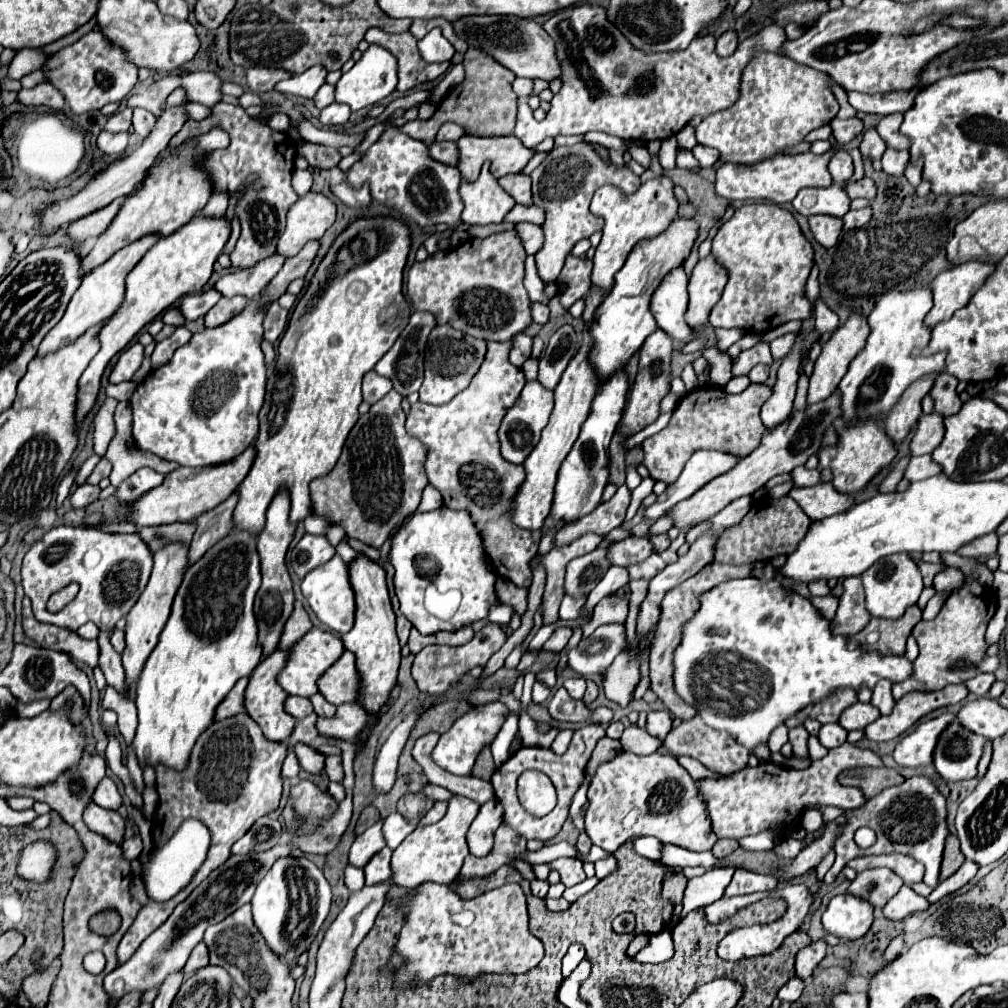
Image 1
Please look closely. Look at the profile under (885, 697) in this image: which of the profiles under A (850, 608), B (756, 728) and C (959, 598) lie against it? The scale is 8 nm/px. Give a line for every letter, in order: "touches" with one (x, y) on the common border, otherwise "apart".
A: apart
B: touches (881, 679)
C: touches (891, 692)

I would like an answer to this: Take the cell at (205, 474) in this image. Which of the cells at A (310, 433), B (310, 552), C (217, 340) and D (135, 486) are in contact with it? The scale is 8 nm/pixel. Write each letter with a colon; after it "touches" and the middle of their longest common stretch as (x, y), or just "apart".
A: touches (249, 467)
B: apart
C: touches (219, 463)
D: touches (146, 492)

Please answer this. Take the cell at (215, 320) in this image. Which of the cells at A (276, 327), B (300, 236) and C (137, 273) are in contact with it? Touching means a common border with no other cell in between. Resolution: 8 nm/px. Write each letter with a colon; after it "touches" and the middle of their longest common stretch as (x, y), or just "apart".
A: apart
B: apart
C: apart

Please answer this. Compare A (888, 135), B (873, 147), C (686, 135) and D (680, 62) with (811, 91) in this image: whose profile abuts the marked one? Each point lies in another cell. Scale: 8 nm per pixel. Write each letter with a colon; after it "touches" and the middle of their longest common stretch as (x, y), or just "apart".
A: apart
B: apart
C: touches (696, 136)
D: touches (739, 80)

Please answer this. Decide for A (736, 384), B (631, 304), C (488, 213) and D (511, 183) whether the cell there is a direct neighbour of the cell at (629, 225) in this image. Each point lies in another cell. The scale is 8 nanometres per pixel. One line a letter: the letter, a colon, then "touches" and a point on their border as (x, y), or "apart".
A: apart
B: touches (633, 249)
C: apart
D: apart

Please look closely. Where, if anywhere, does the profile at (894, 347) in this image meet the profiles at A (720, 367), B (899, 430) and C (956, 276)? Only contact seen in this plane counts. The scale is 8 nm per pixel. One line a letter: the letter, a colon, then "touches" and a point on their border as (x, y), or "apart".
A: apart
B: touches (904, 391)
C: touches (930, 308)

